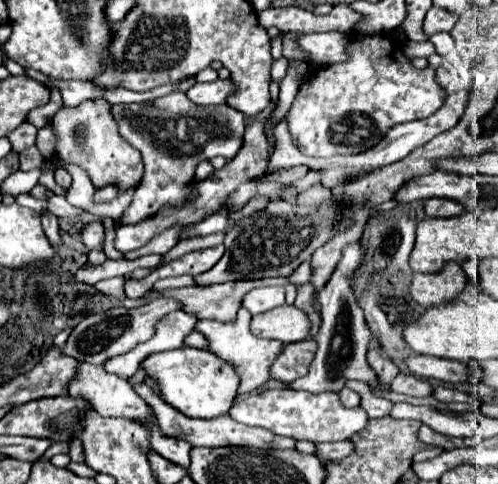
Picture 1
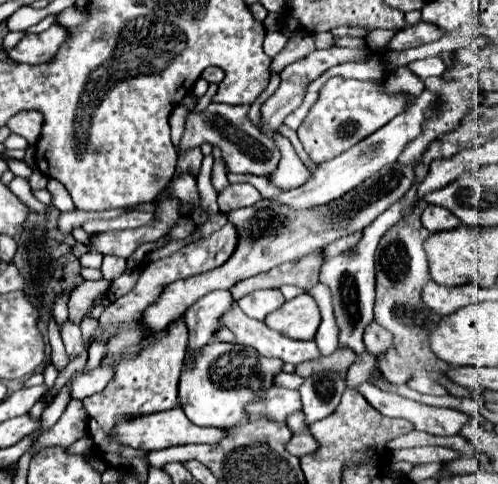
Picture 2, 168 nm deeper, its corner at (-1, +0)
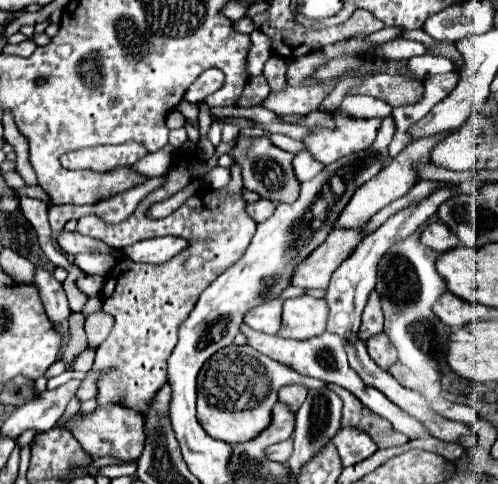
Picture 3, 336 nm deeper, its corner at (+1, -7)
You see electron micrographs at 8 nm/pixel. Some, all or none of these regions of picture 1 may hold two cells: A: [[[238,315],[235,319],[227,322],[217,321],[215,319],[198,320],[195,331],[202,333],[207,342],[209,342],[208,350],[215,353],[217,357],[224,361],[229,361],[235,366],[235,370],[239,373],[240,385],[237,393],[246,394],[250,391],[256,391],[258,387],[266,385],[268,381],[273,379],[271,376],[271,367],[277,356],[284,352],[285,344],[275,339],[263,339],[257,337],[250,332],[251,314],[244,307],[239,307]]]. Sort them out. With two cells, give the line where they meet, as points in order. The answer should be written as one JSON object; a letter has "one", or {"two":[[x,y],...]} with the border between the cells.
{"A":"one"}

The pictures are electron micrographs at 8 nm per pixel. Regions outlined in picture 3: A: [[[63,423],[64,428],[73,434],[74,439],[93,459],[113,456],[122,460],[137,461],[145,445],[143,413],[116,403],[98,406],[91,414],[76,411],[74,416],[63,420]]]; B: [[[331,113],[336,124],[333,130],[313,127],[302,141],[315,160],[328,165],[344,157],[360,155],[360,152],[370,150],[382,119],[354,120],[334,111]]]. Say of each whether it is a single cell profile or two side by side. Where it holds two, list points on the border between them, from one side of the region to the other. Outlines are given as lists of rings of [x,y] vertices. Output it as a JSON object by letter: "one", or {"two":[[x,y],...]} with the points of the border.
{"A":"one","B":"one"}

